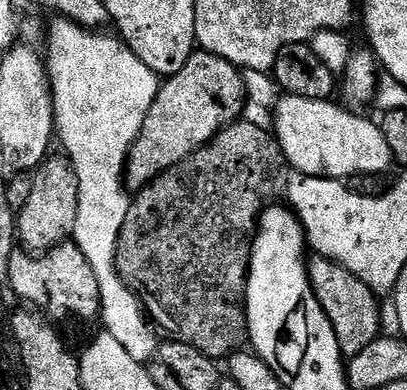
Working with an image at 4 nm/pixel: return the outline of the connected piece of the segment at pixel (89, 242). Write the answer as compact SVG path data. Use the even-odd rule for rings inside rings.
M60 16L52 20L53 22L50 28L49 26L47 28L47 38L49 34L49 44L47 46L47 52L45 51L45 63L46 74L49 75L50 93L53 95L54 131L58 141L60 142L61 140L62 146L60 147L62 148L62 151L68 155L69 159L72 160L72 166L75 168L75 174L78 177L79 183L79 205L75 218L75 228L73 229L71 236L78 248L80 248L80 251L83 252L83 256L86 256L87 260L90 261L92 271L95 272L95 278L99 281L102 315L101 324L104 324L104 326L102 326L104 331L107 334L114 336L115 340L118 340L119 344L122 344L123 348L125 348L137 362L147 364L152 361L152 358L157 353L159 337L157 338L155 334L156 329L150 325L139 297L133 293L130 287L126 285L119 276L116 259L119 232L122 231L123 222L126 220L127 212L130 210L131 204L130 195L127 193L124 185L125 164L128 161L130 146L138 138L138 134L142 130L142 126L145 123L147 112L150 111L151 104L154 103L155 96L158 95L161 78L160 75L151 72L150 68L143 64L143 62L139 60L139 58L129 50L129 47L126 46L126 44L118 37L115 37L114 35L111 35L111 37L101 34L105 32L98 32L89 29L88 27L80 26L76 22L72 22L67 18Z

